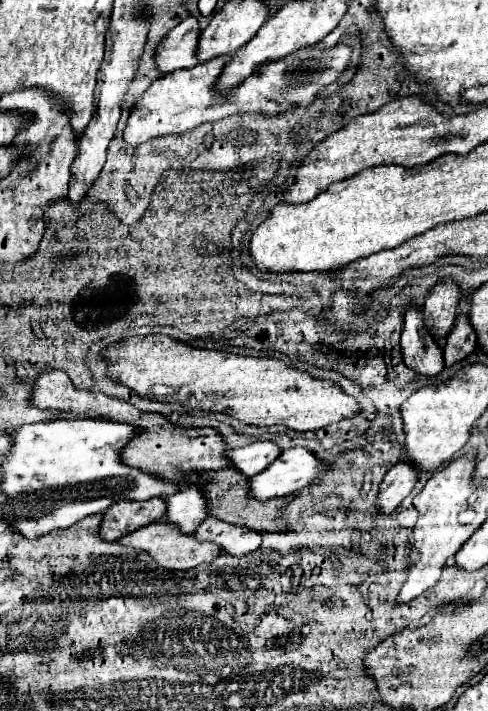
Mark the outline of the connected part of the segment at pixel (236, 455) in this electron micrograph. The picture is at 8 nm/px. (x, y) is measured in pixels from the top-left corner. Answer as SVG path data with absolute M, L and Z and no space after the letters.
M256 441L228 451L228 457L232 459L232 467L240 469L248 477L254 477L256 473L262 473L266 465L270 465L280 453L282 447L276 441Z

